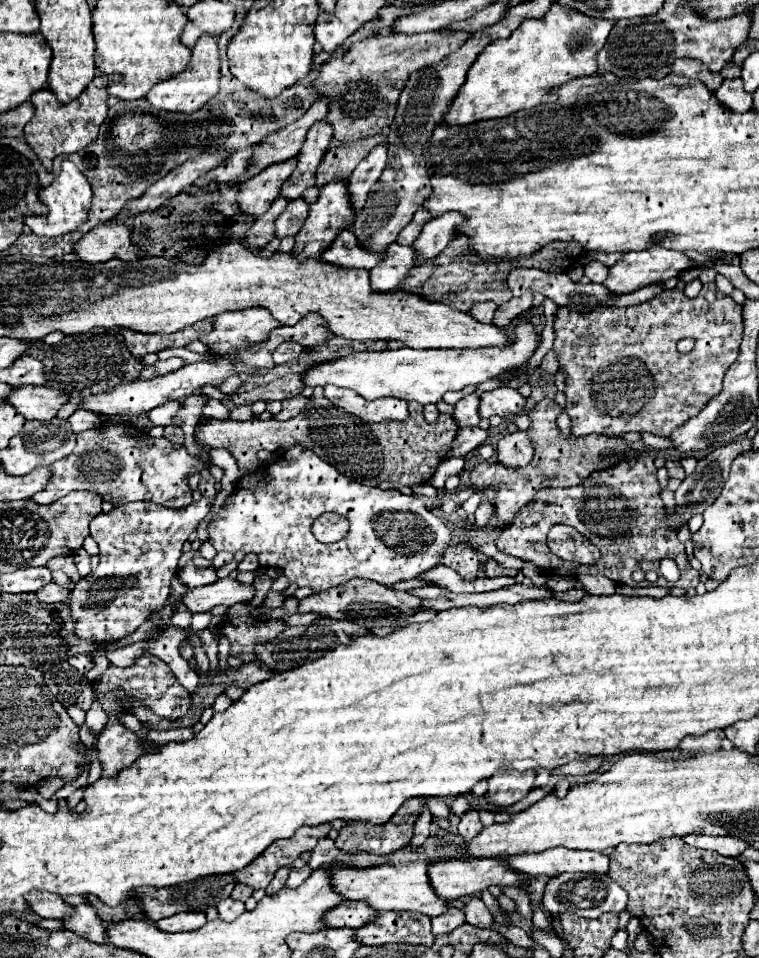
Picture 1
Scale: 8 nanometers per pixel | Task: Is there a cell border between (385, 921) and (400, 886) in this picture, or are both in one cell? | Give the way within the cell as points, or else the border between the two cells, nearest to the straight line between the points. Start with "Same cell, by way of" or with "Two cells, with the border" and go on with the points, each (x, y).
Two cells, with the border (376, 911), (412, 911), (419, 912), (420, 914), (424, 914), (432, 918)

